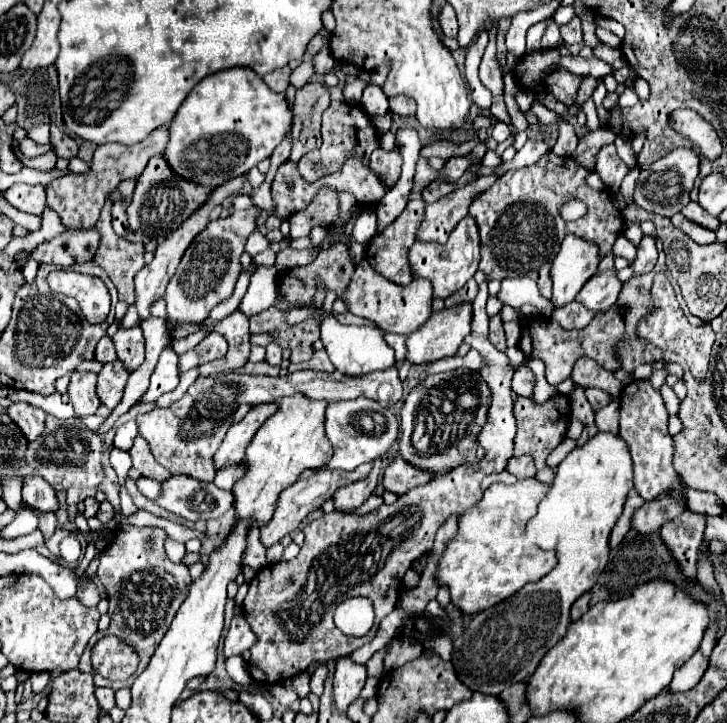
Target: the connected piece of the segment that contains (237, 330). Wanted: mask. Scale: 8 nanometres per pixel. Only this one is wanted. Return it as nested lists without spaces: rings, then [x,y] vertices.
[[[234,310],[230,316],[214,322],[206,319],[203,325],[213,332],[220,332],[228,342],[229,349],[224,360],[214,360],[210,364],[198,364],[200,376],[218,376],[224,370],[234,370],[238,366],[244,366],[248,362],[250,352],[250,332],[248,332],[248,316],[244,316],[240,310]]]

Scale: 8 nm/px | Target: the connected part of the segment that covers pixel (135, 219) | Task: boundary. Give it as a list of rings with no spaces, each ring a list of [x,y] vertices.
[[[164,156],[150,158],[144,172],[138,176],[132,202],[128,206],[128,240],[130,242],[148,242],[176,230],[194,210],[198,210],[210,194],[210,188],[182,180],[170,172]]]

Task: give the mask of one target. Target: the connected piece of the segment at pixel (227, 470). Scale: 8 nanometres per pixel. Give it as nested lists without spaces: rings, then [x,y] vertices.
[[[242,462],[232,464],[232,466],[224,466],[224,468],[216,470],[214,484],[222,490],[230,490],[234,486],[234,480],[242,478],[242,472],[246,472],[246,464],[242,464]]]

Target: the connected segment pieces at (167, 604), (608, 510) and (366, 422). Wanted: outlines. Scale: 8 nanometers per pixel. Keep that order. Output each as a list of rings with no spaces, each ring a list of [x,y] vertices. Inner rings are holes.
[[[124,524],[114,532],[112,540],[108,542],[106,550],[100,556],[100,566],[98,566],[96,574],[98,574],[102,586],[106,588],[106,594],[110,600],[108,616],[112,620],[110,620],[108,630],[97,631],[92,636],[90,644],[84,650],[79,663],[80,671],[92,671],[94,673],[96,687],[109,687],[117,691],[132,686],[132,677],[128,680],[111,682],[102,678],[92,667],[90,660],[92,648],[98,640],[104,637],[104,634],[114,634],[138,650],[138,654],[140,654],[138,674],[140,674],[146,668],[156,646],[160,644],[162,636],[166,634],[166,630],[168,630],[172,618],[176,616],[182,600],[186,600],[186,592],[192,584],[192,578],[190,578],[188,566],[176,566],[166,556],[166,550],[164,550],[166,538],[168,538],[168,534],[158,526],[142,526],[140,528],[140,526]],[[148,538],[154,538],[154,550],[152,552],[146,552],[146,540]]]
[[[598,432],[584,446],[574,448],[558,464],[558,474],[552,484],[552,490],[540,502],[538,514],[526,524],[528,542],[540,546],[542,550],[556,550],[558,564],[542,580],[526,584],[508,600],[474,614],[468,626],[464,628],[464,634],[452,642],[454,644],[452,664],[456,668],[458,678],[470,690],[478,690],[484,694],[500,694],[508,686],[522,682],[534,674],[544,654],[566,634],[566,628],[570,624],[572,602],[596,584],[598,574],[606,566],[610,556],[606,540],[610,544],[612,526],[620,518],[622,506],[632,488],[634,488],[634,462],[630,460],[630,448],[626,448],[626,442],[612,432]]]
[[[354,398],[354,400],[328,404],[326,434],[334,448],[334,456],[326,468],[354,470],[364,462],[374,462],[376,458],[382,458],[384,454],[388,454],[392,444],[400,436],[400,424],[398,424],[398,418],[388,408],[382,408],[378,402],[368,398]]]

